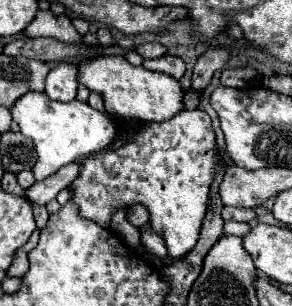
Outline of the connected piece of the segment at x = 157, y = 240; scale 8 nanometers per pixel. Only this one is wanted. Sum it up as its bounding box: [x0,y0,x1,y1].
[141,230,167,258]

